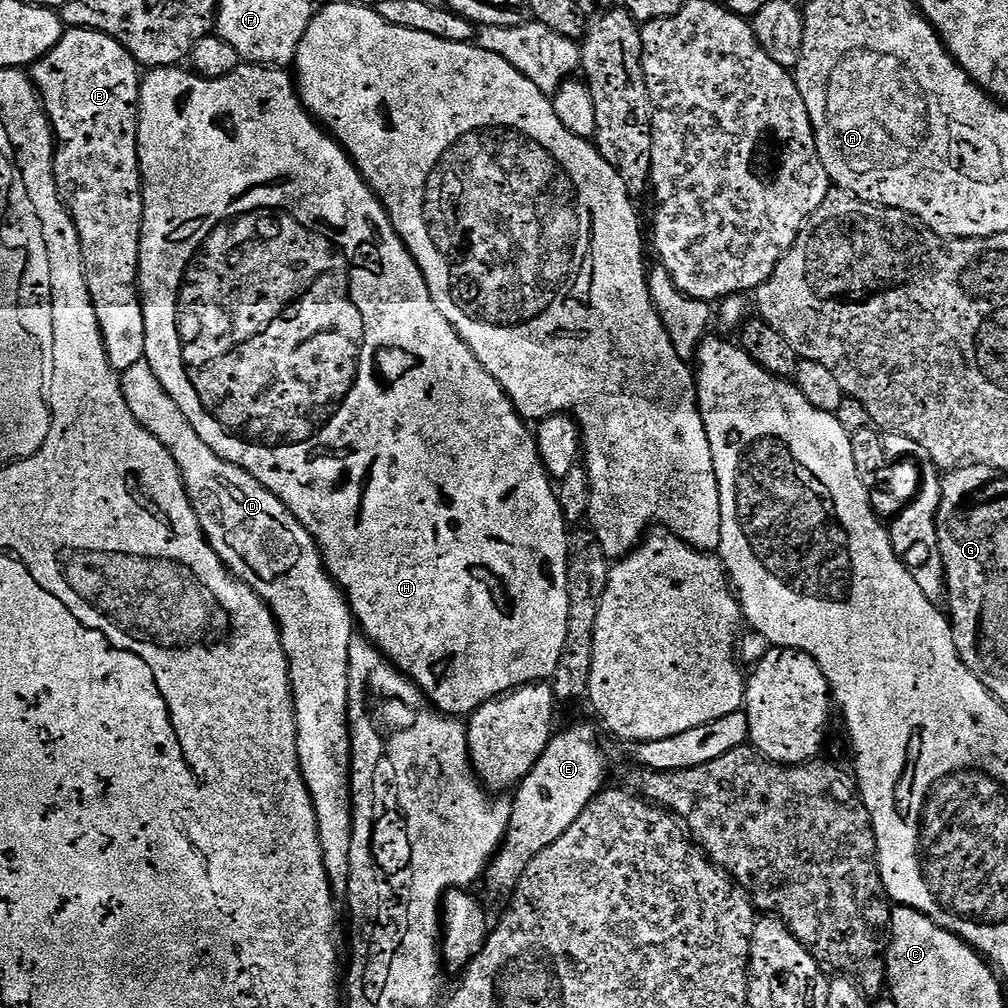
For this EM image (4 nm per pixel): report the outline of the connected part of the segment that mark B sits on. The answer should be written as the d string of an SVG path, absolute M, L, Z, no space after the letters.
M72 26L65 31L63 38L54 46L54 50L50 50L41 60L31 65L30 80L42 101L42 107L48 116L48 122L52 126L52 135L54 137L52 173L56 179L56 189L63 207L72 218L72 224L76 227L80 245L82 246L85 282L94 306L94 314L98 318L98 326L100 327L99 339L104 345L109 366L117 374L123 374L130 370L132 366L138 366L142 363L144 360L144 347L146 346L144 315L140 305L140 290L138 287L140 279L140 224L144 220L144 194L140 187L140 163L138 162L138 150L136 149L138 146L138 126L136 122L140 107L142 72L130 53L116 40L111 40L110 37L102 32L93 32L91 29L82 26Z

